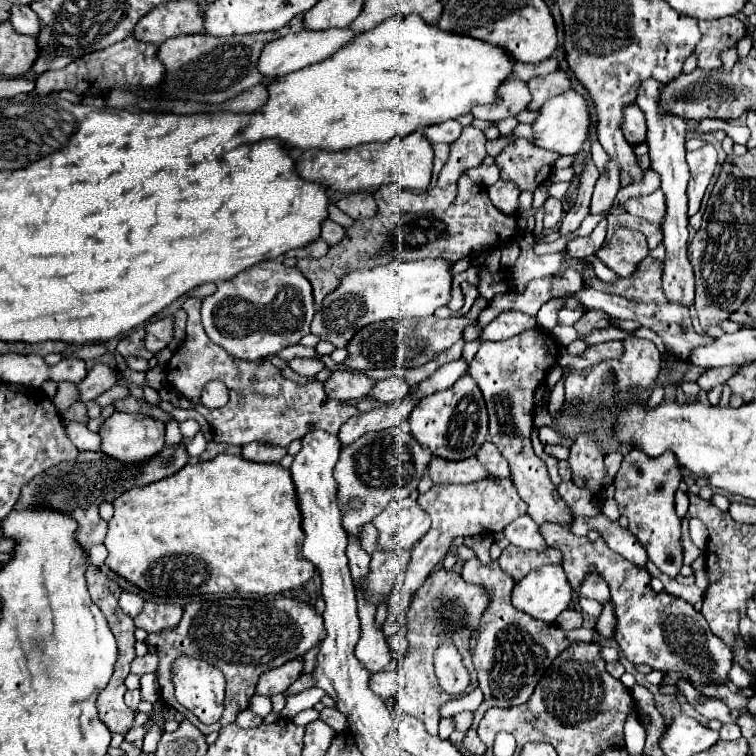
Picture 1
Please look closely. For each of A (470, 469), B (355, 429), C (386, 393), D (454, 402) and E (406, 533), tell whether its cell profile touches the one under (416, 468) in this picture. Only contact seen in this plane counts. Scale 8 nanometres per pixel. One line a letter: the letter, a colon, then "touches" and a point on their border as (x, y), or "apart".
A: touches (428, 464)
B: touches (373, 431)
C: apart
D: touches (418, 442)
E: touches (387, 504)

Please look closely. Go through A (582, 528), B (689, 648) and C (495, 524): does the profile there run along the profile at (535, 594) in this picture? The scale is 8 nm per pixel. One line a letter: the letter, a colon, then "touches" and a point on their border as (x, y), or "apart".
A: apart
B: touches (566, 577)
C: apart

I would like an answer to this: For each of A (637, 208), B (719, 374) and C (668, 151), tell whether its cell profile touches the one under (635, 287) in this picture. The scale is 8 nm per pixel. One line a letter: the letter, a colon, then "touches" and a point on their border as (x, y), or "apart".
A: apart
B: apart
C: touches (662, 285)

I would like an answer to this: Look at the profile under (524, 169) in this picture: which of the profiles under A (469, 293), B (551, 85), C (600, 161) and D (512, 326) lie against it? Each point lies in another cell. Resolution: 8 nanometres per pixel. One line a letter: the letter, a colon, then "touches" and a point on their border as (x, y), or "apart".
A: apart
B: apart
C: apart
D: apart

